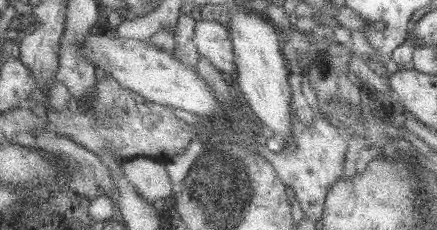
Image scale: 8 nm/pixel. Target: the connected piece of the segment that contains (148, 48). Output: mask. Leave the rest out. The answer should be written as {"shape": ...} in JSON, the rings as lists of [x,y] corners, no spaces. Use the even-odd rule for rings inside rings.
{"shape":[[[88,35],[83,41],[86,58],[101,73],[109,73],[122,87],[127,87],[150,102],[175,109],[183,109],[196,116],[210,117],[213,111],[222,109],[210,88],[200,76],[172,54],[158,50],[149,41],[117,36]]]}

